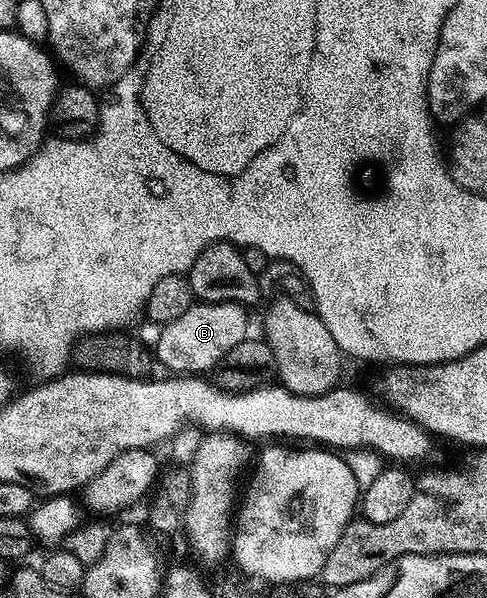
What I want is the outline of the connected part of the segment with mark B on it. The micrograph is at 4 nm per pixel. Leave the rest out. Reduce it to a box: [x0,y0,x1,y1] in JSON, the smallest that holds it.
[153,301,248,376]

